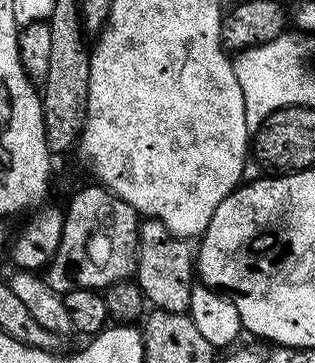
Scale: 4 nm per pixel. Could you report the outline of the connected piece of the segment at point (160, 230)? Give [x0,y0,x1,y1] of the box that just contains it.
[134,218,194,312]

